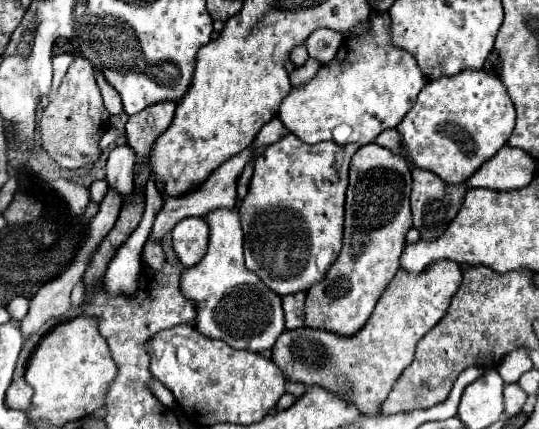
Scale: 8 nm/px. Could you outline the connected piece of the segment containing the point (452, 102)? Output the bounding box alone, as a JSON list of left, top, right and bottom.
[397,70,515,184]

